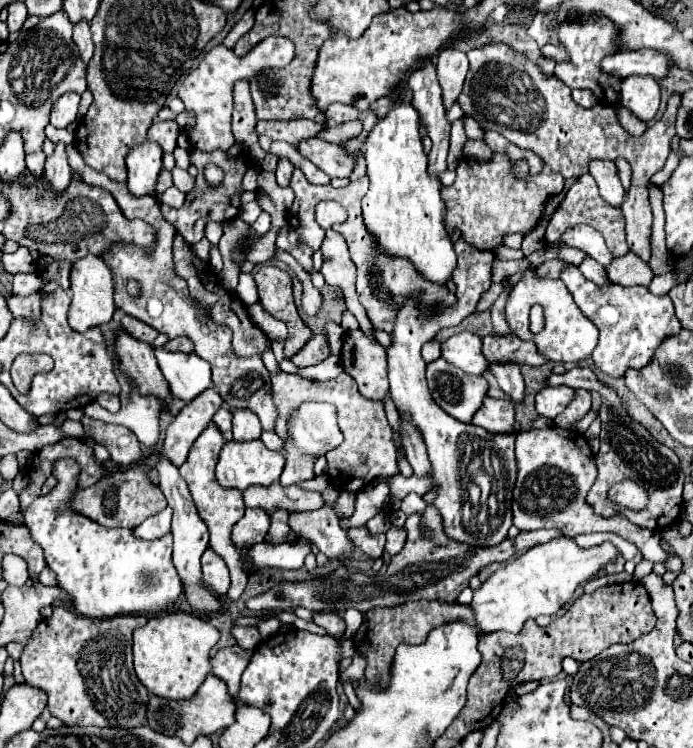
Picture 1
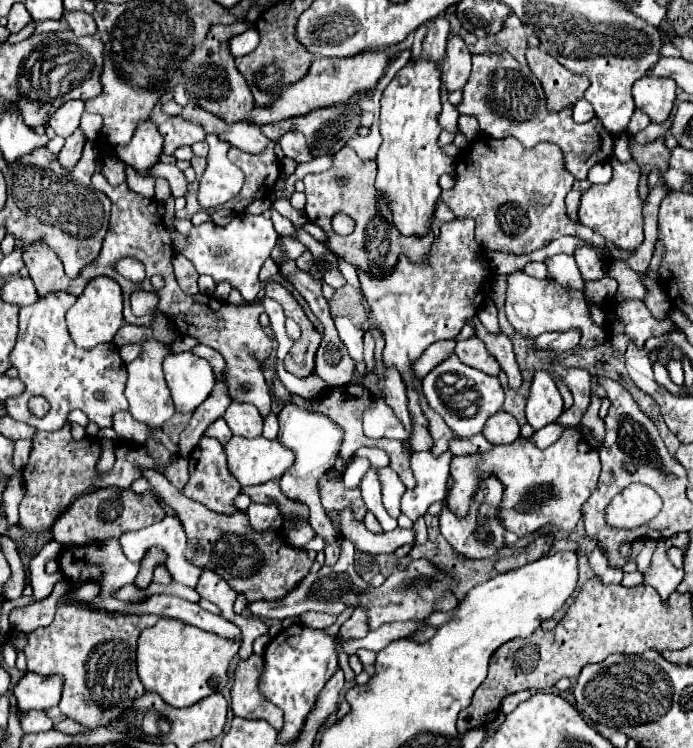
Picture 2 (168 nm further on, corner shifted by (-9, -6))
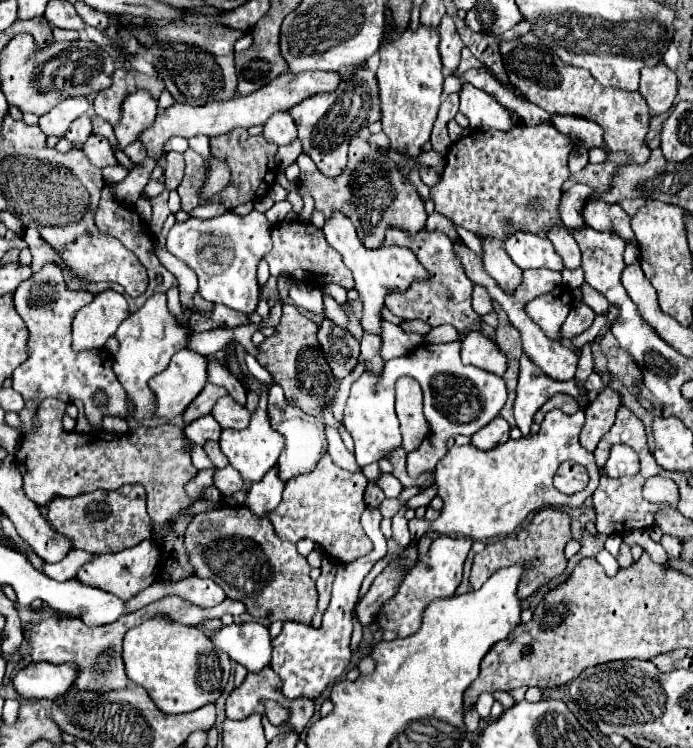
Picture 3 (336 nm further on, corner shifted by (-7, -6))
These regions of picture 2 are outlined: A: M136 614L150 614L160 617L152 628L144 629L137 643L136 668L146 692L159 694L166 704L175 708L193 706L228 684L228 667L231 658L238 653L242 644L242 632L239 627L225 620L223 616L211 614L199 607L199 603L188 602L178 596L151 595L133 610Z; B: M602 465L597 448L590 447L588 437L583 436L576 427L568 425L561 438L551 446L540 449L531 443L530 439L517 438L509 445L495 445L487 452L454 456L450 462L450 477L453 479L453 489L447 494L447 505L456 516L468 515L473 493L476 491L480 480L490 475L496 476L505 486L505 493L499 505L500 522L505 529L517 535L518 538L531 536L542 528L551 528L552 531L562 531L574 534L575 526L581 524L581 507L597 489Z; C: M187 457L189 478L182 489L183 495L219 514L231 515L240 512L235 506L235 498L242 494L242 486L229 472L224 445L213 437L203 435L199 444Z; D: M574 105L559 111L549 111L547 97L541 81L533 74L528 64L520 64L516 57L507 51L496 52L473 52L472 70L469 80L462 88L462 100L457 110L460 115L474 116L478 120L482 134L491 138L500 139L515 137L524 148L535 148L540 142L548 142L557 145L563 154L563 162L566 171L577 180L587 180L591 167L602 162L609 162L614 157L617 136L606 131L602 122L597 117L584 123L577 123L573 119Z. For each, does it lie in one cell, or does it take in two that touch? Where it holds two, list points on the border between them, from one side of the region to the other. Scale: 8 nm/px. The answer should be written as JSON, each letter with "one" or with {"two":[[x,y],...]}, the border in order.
{"A":{"two":[[160,617],[177,618],[202,630],[211,631],[222,638],[238,639],[241,641]]},"B":"one","C":"one","D":"one"}

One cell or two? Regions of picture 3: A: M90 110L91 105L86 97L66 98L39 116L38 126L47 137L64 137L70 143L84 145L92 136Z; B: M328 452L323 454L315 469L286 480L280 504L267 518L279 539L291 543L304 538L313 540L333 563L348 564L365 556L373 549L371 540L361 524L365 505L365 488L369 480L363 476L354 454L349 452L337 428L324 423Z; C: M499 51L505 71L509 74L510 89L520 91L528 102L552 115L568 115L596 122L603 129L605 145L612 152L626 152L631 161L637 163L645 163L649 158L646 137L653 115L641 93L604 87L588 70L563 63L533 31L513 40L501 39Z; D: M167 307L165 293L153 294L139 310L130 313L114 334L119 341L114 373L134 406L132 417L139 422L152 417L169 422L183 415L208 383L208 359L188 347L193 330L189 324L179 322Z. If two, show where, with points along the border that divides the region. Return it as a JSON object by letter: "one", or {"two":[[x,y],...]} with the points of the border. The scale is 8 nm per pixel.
{"A":{"two":[[89,112],[79,115],[68,126],[63,134],[64,136]]},"B":{"two":[[328,452],[330,458],[340,467],[349,471],[360,472]]},"C":"one","D":{"two":[[187,347],[179,349],[170,358],[167,365],[147,382],[154,396],[152,416]]}}

